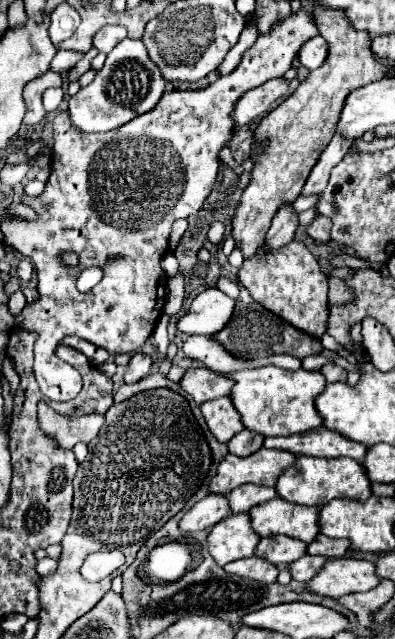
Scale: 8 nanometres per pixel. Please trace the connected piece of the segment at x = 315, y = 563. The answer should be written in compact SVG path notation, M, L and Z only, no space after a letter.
M306 554L300 560L288 564L286 568L290 570L290 574L292 574L292 578L296 582L308 582L312 576L316 576L316 572L324 566L324 562L326 562L324 556L310 556L310 554Z

